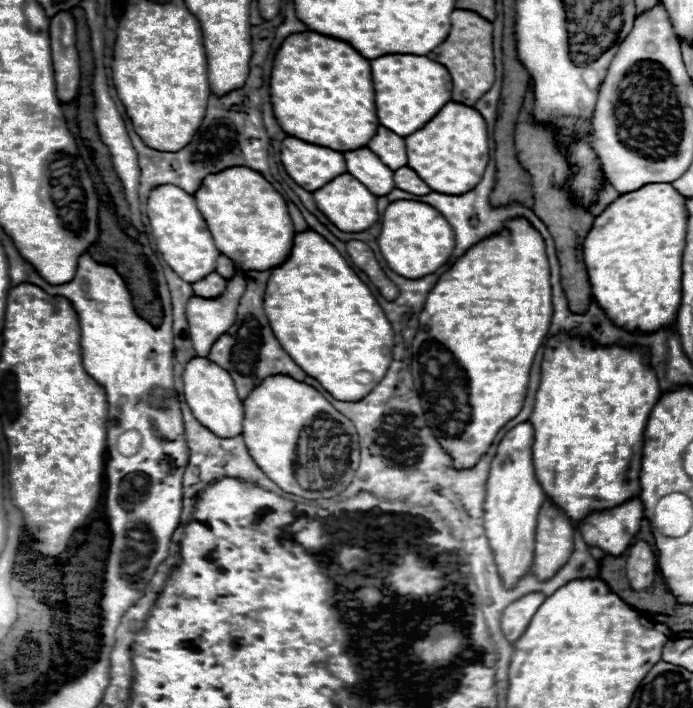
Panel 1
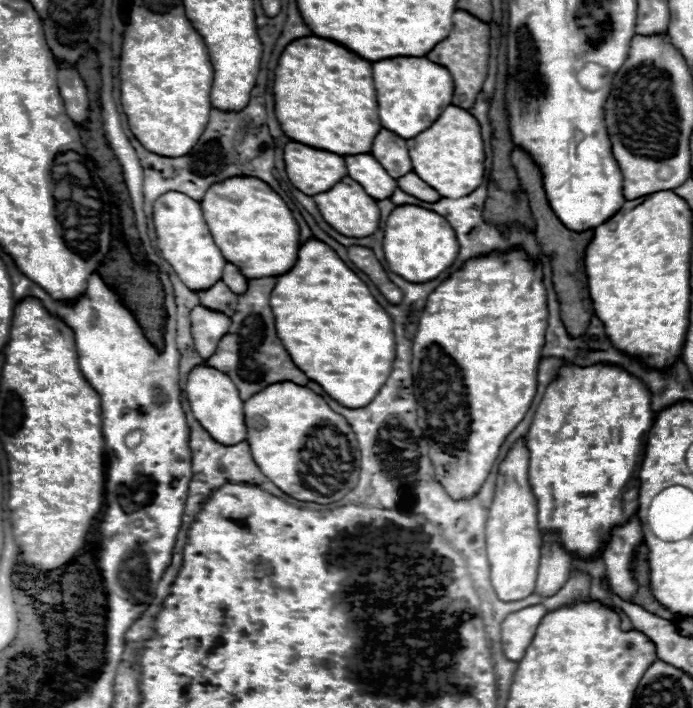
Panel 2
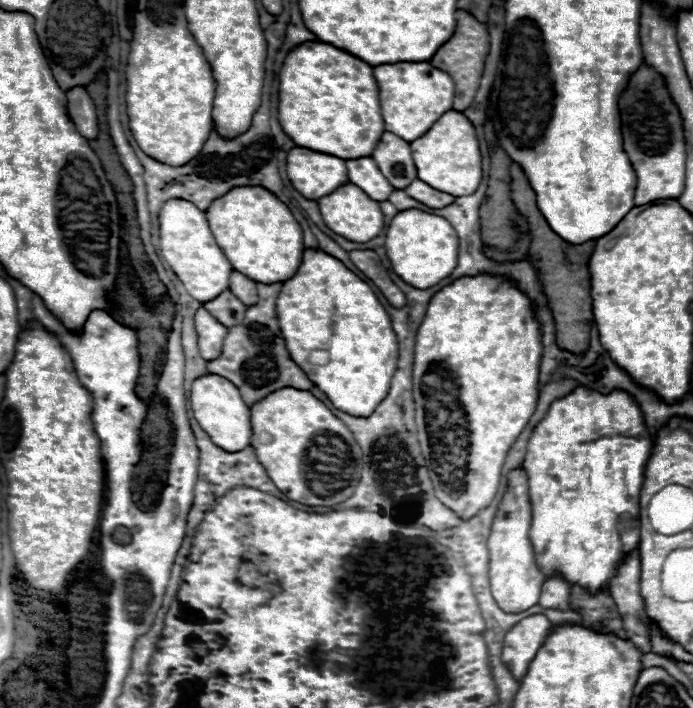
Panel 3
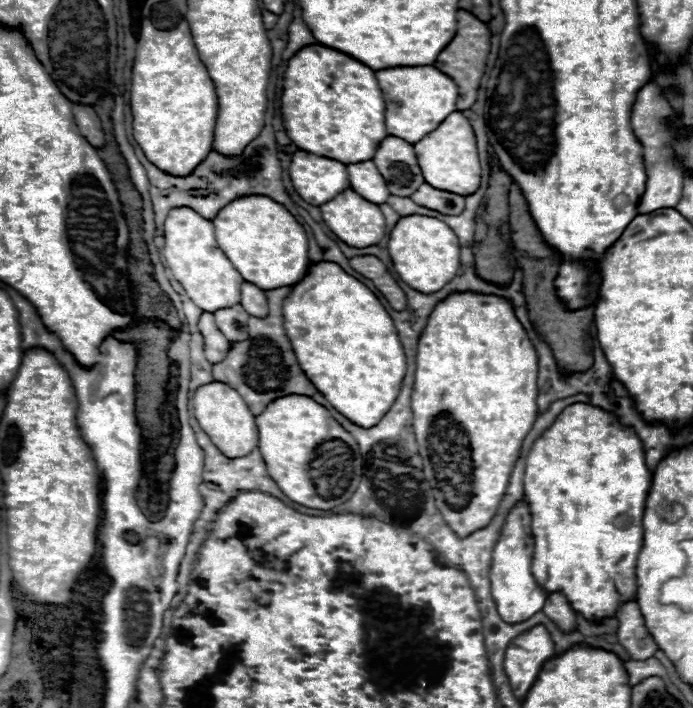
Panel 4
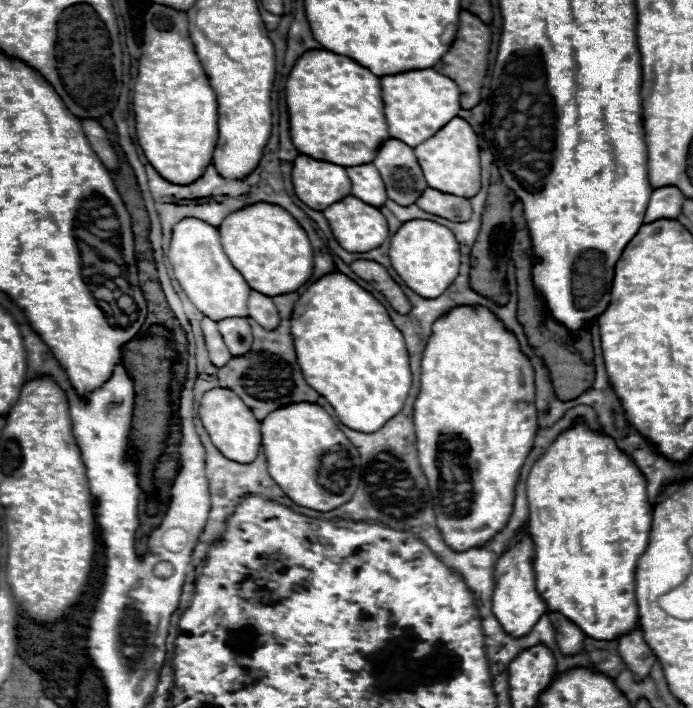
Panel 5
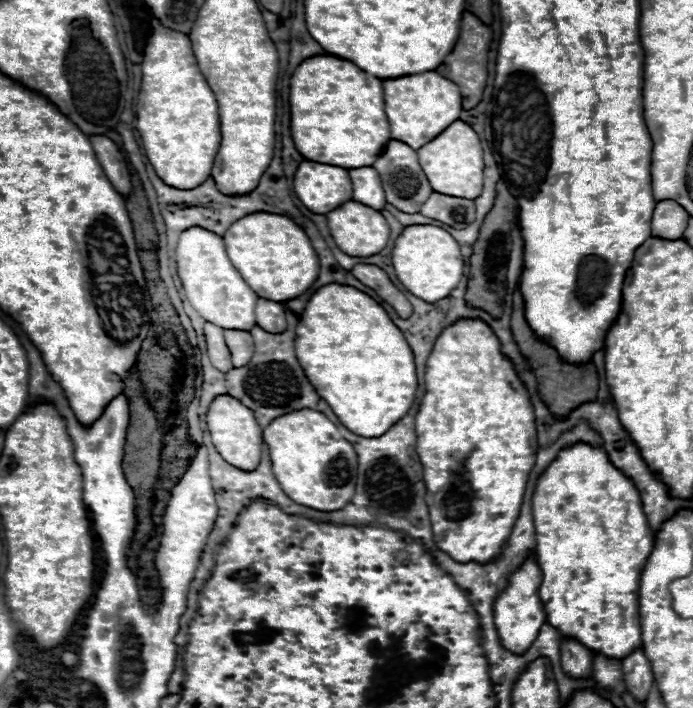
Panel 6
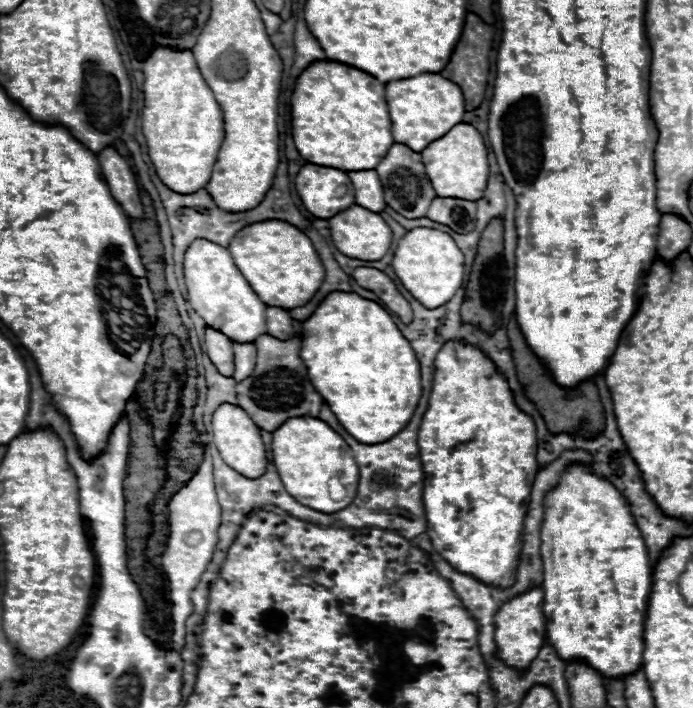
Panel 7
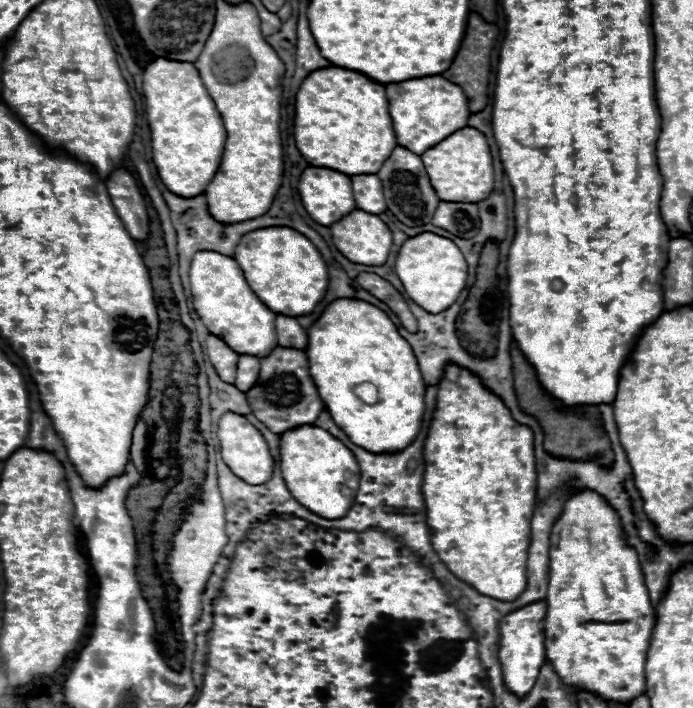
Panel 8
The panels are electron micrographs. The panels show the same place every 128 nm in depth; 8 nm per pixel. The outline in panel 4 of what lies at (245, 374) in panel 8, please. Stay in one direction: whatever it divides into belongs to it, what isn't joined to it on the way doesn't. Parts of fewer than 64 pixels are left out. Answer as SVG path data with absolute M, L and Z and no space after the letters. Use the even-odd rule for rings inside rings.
M240 304L216 310L212 314L216 320L216 326L220 328L220 332L224 332L224 336L228 336L230 342L248 338L248 312L244 312Z

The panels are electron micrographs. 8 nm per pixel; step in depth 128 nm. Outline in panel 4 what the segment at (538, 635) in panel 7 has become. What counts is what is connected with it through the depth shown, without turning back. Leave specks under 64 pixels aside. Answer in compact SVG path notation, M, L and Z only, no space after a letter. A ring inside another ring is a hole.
M520 500L506 516L506 522L492 552L492 568L490 568L492 598L498 606L500 618L508 620L510 624L526 620L528 616L544 608L546 592L532 574L532 550L534 550L534 538L530 532L530 508L524 500Z

